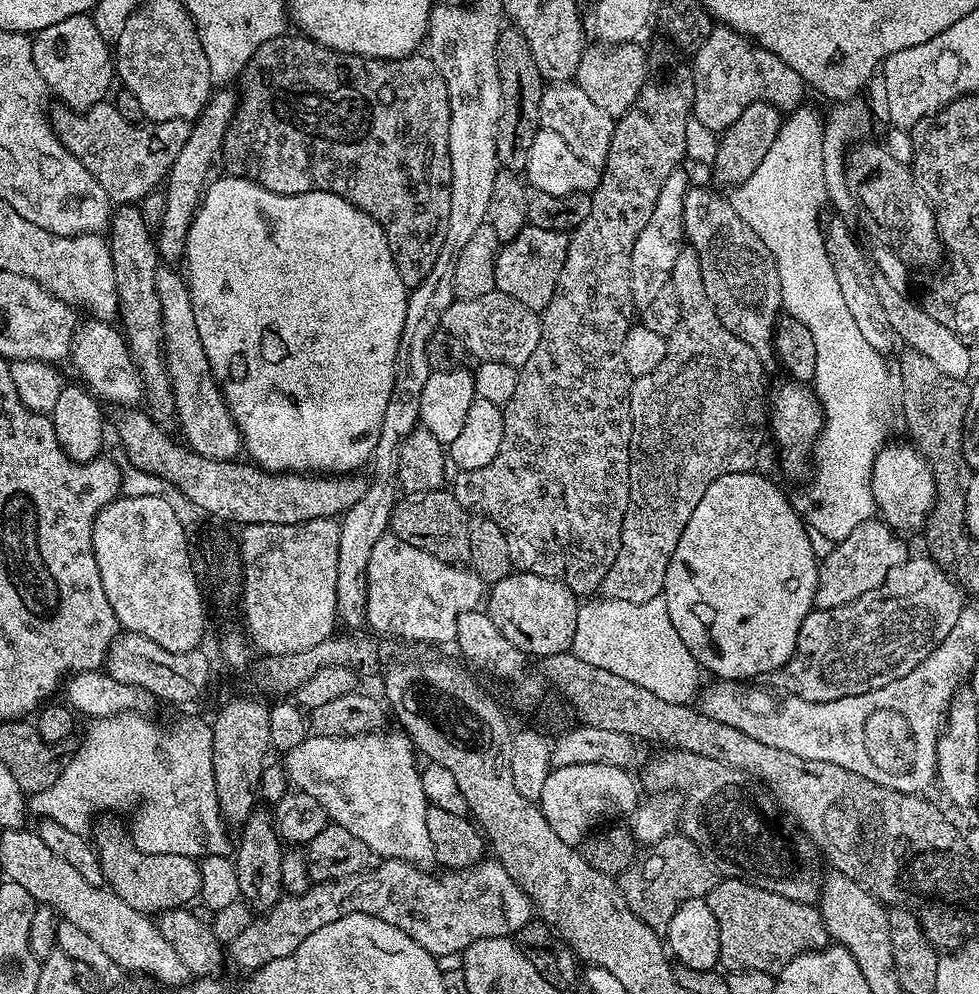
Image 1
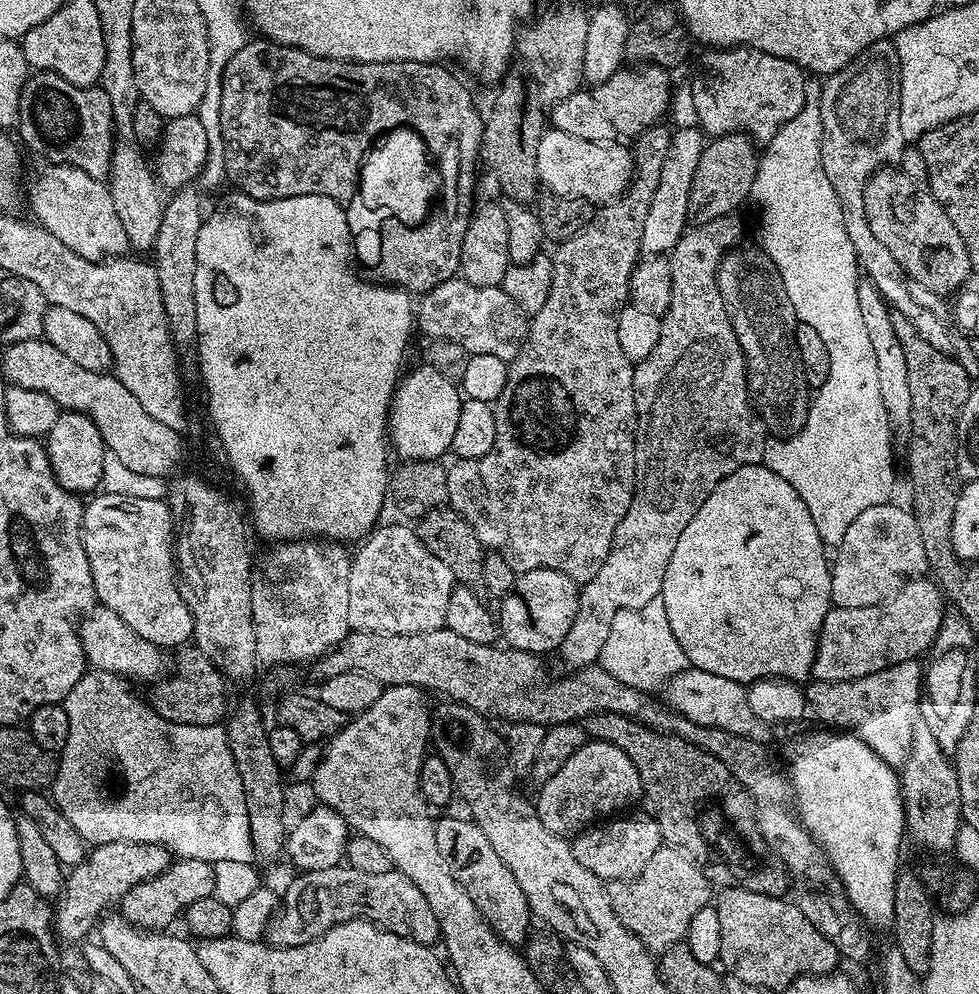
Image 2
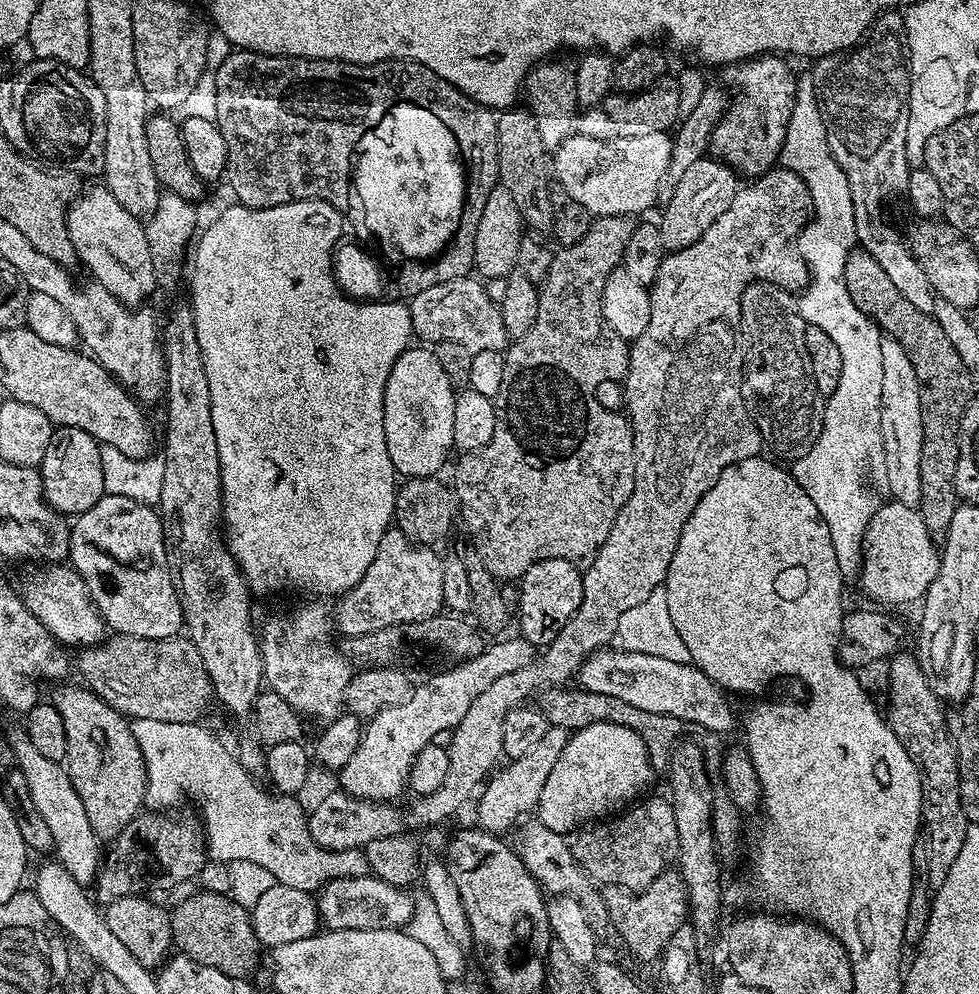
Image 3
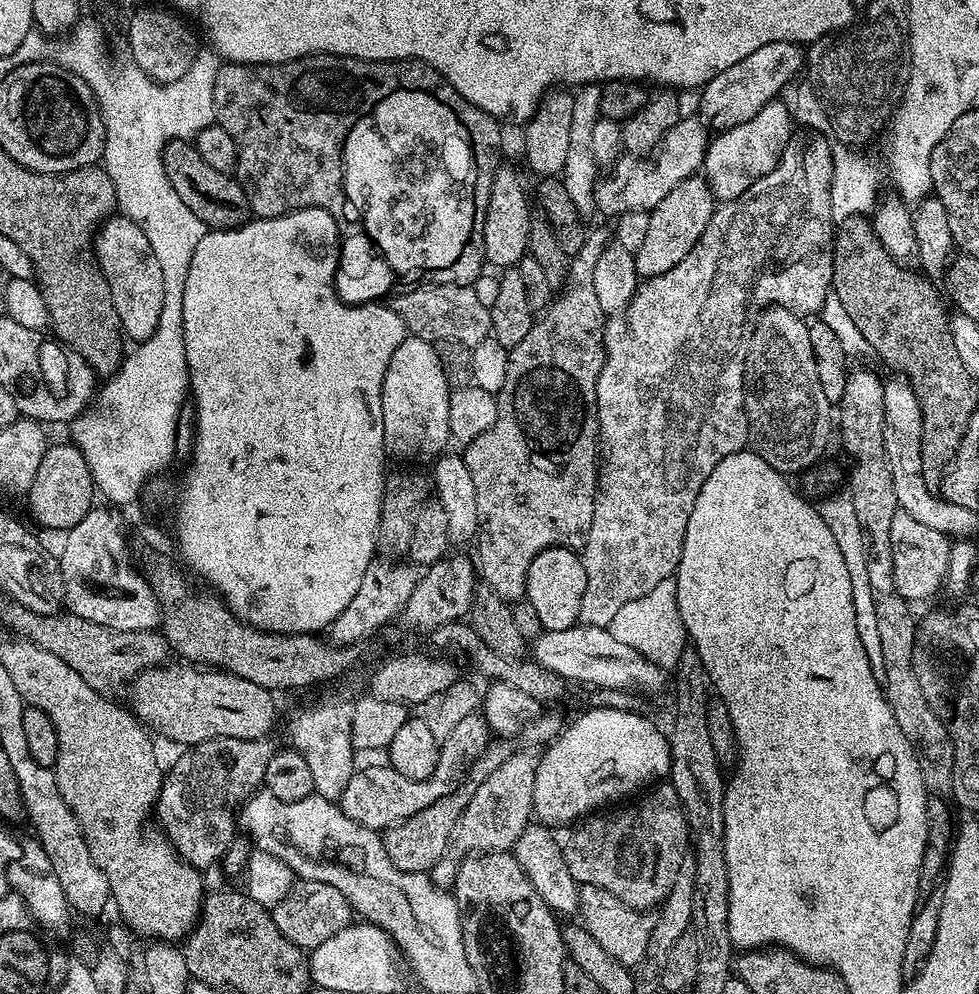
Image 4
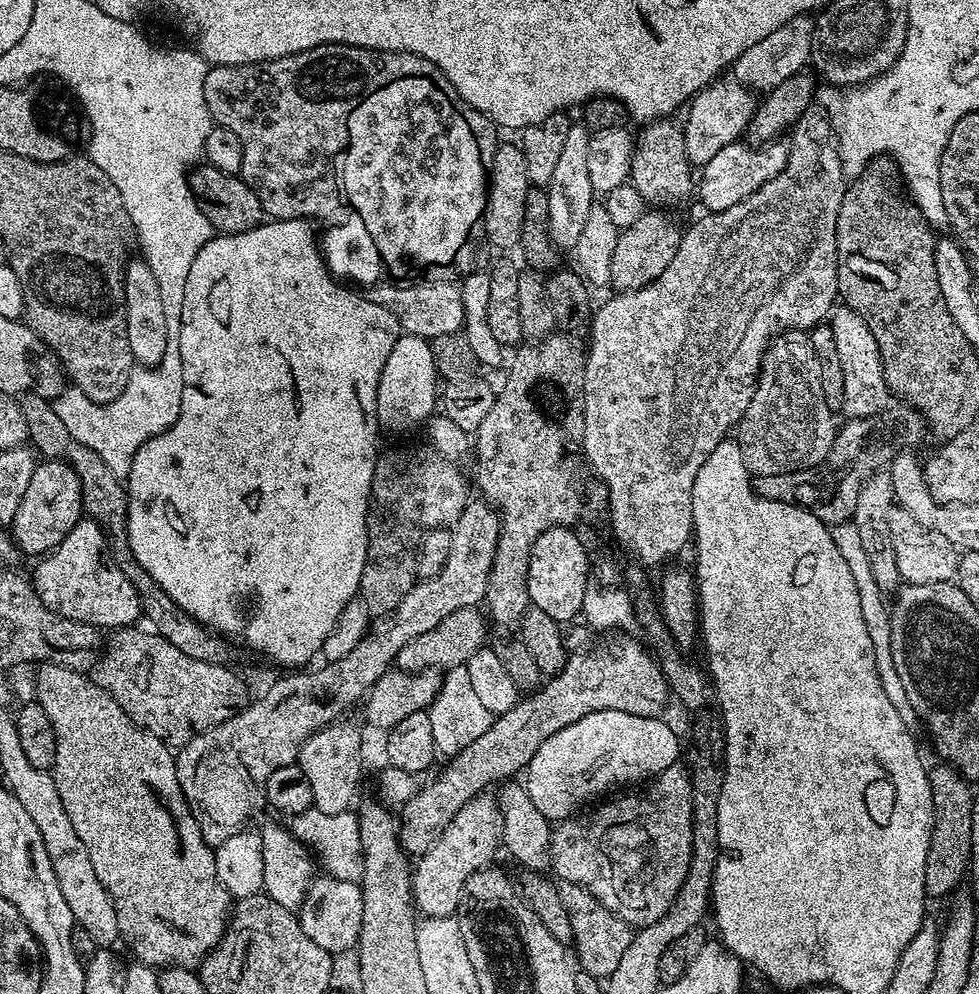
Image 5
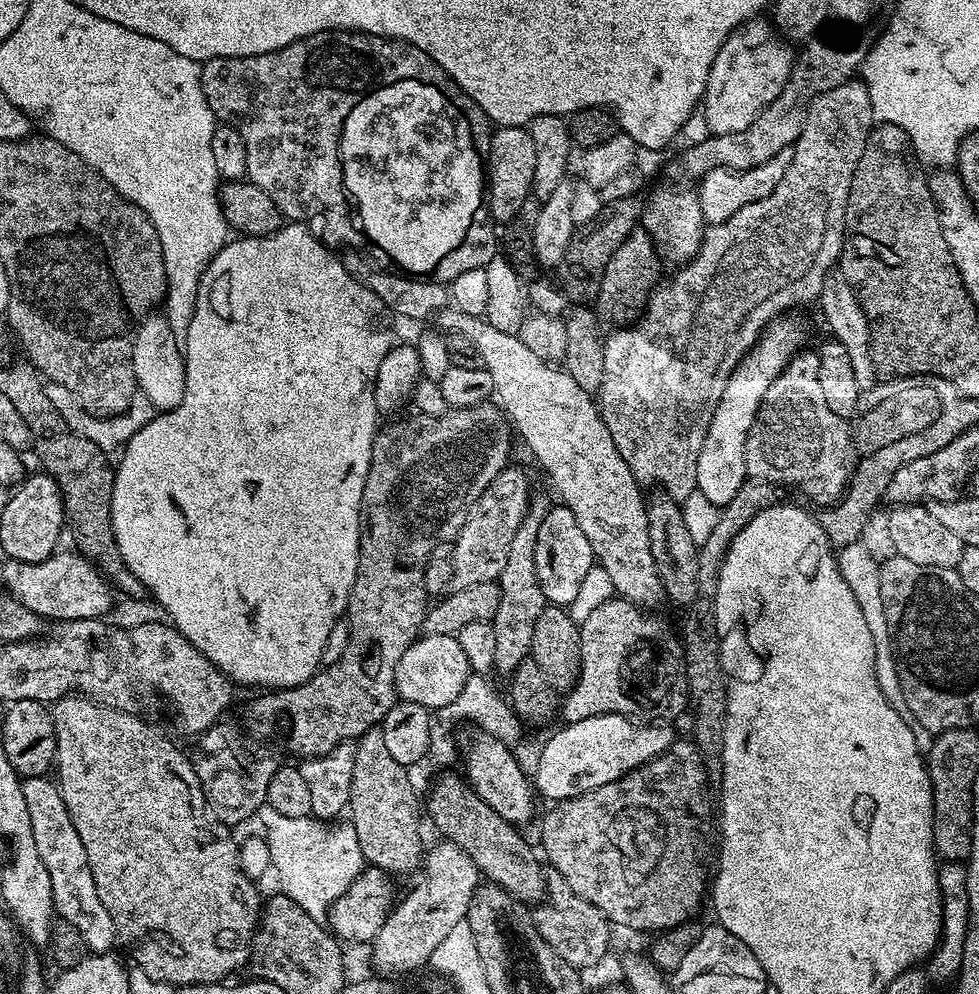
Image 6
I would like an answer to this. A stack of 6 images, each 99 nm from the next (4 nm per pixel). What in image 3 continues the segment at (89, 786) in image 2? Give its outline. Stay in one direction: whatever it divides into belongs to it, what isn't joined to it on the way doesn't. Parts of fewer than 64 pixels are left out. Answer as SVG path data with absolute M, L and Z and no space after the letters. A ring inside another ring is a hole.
M142 718L141 720L132 720L132 733L138 742L138 746L144 755L144 765L146 766L146 786L144 787L144 804L152 810L168 810L171 804L176 804L183 798L184 792L192 800L200 800L200 808L204 811L204 832L202 828L202 836L206 841L206 852L212 860L222 860L231 862L234 860L245 860L246 862L258 862L258 866L266 866L266 870L270 870L270 874L274 874L276 883L282 886L294 886L297 890L303 892L315 893L321 886L328 884L331 880L348 876L366 876L369 875L368 859L364 856L363 851L358 848L342 849L340 851L332 851L328 848L322 848L316 844L314 838L308 829L308 817L306 808L299 804L299 799L293 798L288 794L273 794L271 791L263 792L259 788L257 781L248 775L246 770L242 770L239 759L235 755L228 753L228 748L215 736L212 732L207 732L203 728L203 723L183 724L182 722L158 722L154 718Z

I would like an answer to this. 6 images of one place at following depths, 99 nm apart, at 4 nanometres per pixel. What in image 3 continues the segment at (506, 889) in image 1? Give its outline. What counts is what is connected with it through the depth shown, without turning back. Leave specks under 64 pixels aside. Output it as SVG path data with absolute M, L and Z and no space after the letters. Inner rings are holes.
M369 874L366 876L348 876L331 880L317 893L318 915L321 923L329 930L338 929L386 929L405 927L412 920L415 899L405 889L390 886L389 883Z

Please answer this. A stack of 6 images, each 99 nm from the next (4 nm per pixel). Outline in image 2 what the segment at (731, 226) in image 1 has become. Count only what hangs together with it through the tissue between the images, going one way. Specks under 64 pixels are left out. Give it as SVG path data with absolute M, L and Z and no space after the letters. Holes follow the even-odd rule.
M759 247L743 248L729 251L720 261L720 269L716 272L720 299L728 307L732 329L736 331L740 351L744 354L748 394L757 416L764 419L764 426L769 433L780 438L795 436L804 428L810 403L808 380L804 376L804 367L796 345L796 325L798 323L796 311L794 306L790 306L790 298L786 298L786 286L776 273L772 259Z

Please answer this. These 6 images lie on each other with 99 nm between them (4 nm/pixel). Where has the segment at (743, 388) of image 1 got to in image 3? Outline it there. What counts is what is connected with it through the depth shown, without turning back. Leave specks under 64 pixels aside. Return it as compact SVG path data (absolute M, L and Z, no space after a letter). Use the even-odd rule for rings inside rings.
M783 166L745 184L748 185L736 191L734 202L730 202L729 208L719 218L714 218L713 224L706 229L706 234L702 234L702 238L698 238L698 242L665 255L662 266L658 266L656 281L650 286L650 322L642 335L631 341L628 373L622 381L622 408L632 425L636 451L636 481L606 542L602 542L598 554L583 573L584 597L578 610L570 622L562 626L558 638L551 640L530 666L522 666L522 670L514 670L514 674L502 674L498 682L490 682L490 686L486 686L486 690L470 702L470 710L466 710L462 722L452 729L452 741L446 744L450 758L446 782L432 794L413 801L412 813L408 816L412 827L426 828L450 819L467 802L468 795L472 791L475 793L493 775L504 756L502 722L506 714L531 701L528 699L543 684L567 685L571 681L568 679L579 673L586 657L613 643L618 618L622 618L626 610L638 606L638 602L646 602L646 598L663 585L670 570L670 558L674 558L674 550L678 550L682 526L686 526L690 514L694 514L694 506L698 506L702 494L718 482L718 474L722 474L726 466L761 455L765 442L756 421L749 417L740 389L744 366L742 340L738 335L742 315L740 299L746 286L756 280L779 284L789 290L803 289L808 283L808 267L804 265L804 259L788 247L791 244L793 247L800 231L808 223L812 215L812 200L803 178Z

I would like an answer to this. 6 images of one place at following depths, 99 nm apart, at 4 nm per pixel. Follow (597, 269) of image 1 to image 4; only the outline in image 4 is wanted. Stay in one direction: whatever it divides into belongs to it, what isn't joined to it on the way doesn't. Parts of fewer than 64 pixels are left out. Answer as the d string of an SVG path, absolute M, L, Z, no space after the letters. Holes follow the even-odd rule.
M596 228L584 240L584 245L577 250L576 256L571 257L568 266L568 275L565 276L562 287L555 293L554 299L533 319L530 326L530 334L518 342L508 354L508 365L506 366L505 381L498 395L496 396L496 417L494 426L486 430L486 434L478 434L463 449L462 455L466 466L470 470L470 478L474 478L474 494L478 498L478 539L475 541L476 556L475 563L478 565L478 576L483 587L494 590L503 600L509 602L519 602L525 599L524 583L526 574L530 570L530 562L542 554L542 550L557 547L561 543L563 536L576 536L583 538L590 530L590 522L594 518L594 502L598 491L598 461L602 452L598 447L600 442L600 427L596 421L596 379L604 365L604 326L606 323L606 313L602 306L598 306L598 294L594 294L594 266L602 250L610 243L610 232L604 228Z

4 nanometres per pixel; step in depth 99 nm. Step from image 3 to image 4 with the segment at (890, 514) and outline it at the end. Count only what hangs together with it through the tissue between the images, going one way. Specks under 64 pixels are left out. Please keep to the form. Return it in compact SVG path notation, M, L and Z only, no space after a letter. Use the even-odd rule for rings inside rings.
M898 510L890 522L890 546L894 560L894 586L898 586L902 598L916 602L941 591L944 575L950 566L952 544L949 537L938 534L938 530L930 530L930 526Z

